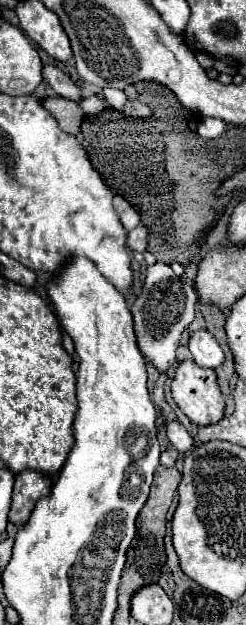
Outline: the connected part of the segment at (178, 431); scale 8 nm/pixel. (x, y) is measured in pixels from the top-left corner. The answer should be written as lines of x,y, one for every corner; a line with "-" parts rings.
178,419
166,423
166,435
168,435
168,441
172,443
172,447
180,453
186,453
194,443
192,437
188,435
188,431
184,429
184,425

